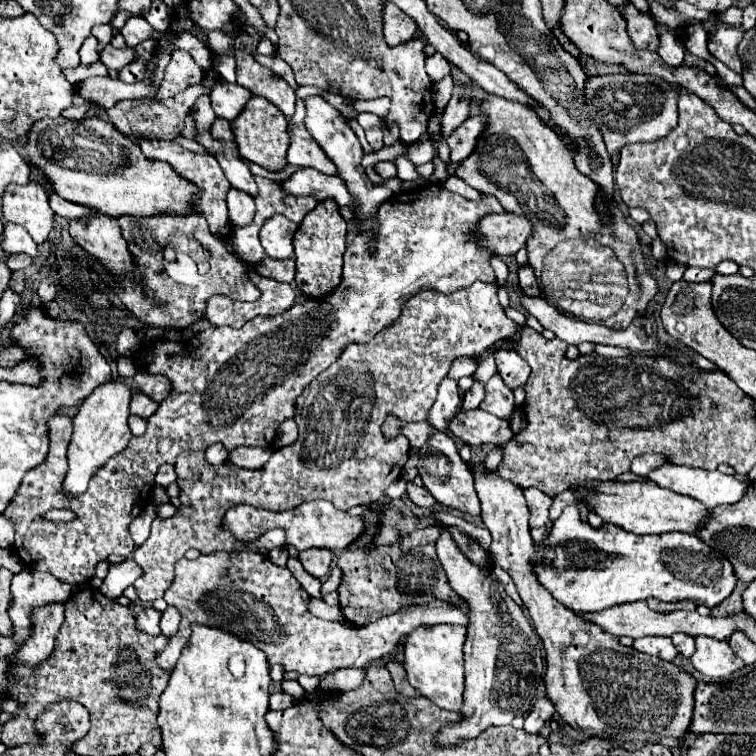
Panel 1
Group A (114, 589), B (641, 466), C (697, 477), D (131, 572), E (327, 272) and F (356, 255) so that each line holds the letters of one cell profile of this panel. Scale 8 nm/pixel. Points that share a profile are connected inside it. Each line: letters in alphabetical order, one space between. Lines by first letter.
A D
B
C
E
F

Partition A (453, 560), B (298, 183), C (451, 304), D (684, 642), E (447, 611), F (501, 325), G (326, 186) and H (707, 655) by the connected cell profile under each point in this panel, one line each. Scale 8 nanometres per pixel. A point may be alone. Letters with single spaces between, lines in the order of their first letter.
A
B G
C F
D
E
H

